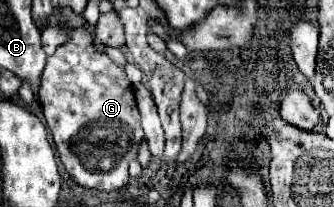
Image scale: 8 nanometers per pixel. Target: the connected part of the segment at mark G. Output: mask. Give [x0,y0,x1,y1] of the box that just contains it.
[39,29,143,191]

